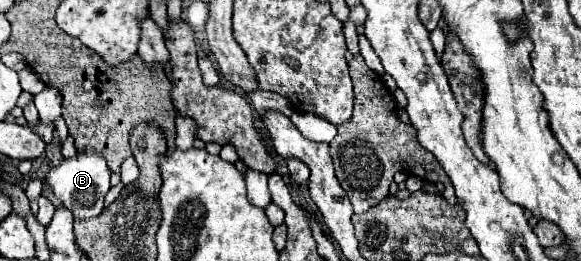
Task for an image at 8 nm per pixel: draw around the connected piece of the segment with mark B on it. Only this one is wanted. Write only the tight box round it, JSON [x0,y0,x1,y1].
[46,152,110,218]

